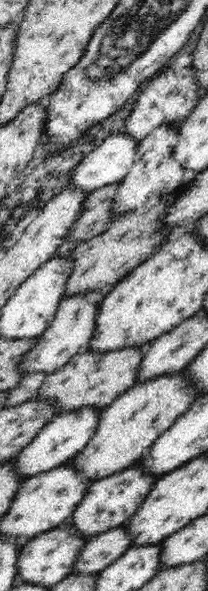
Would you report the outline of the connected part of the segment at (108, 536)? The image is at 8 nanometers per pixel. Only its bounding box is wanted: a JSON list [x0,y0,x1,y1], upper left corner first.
[73,524,133,574]

